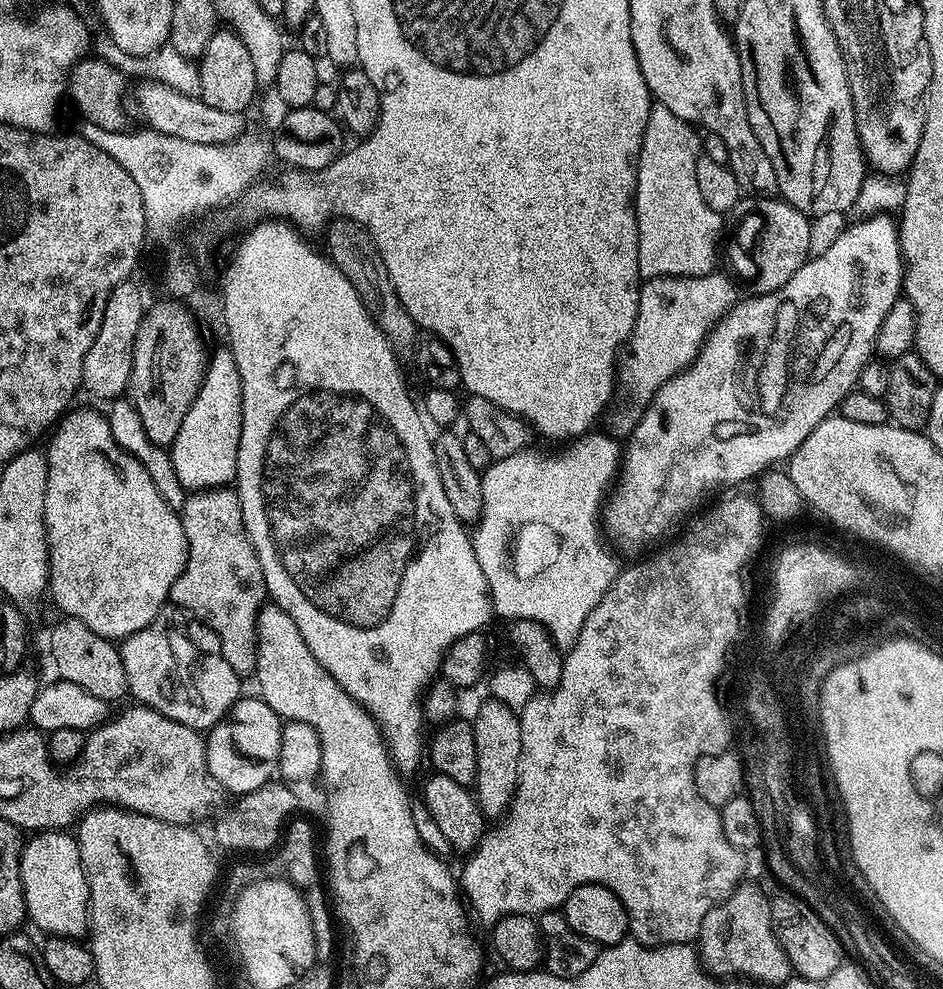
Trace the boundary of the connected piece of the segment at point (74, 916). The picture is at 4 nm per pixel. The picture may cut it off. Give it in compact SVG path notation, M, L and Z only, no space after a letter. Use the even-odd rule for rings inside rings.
M45 830L31 839L20 854L27 919L33 920L48 936L83 937L88 932L88 879L75 835L64 830Z

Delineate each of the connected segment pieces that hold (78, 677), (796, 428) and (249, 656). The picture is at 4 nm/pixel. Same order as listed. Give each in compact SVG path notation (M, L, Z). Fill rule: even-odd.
M73 616L60 618L48 636L48 644L52 647L52 660L56 663L55 675L59 679L74 682L74 686L82 686L82 690L94 694L94 698L109 702L126 696L128 683L119 647L113 641L102 638L102 634L94 634L86 622Z
M888 214L869 215L860 218L857 224L852 224L841 236L836 236L828 244L825 252L817 251L804 265L776 292L765 296L757 295L756 300L749 304L741 303L738 309L733 309L711 332L704 341L696 360L684 371L679 372L669 384L664 384L658 394L649 402L635 428L626 440L626 447L622 452L622 467L618 473L618 485L611 495L608 511L610 510L610 524L614 531L624 540L632 544L640 544L643 540L656 540L663 532L668 532L707 492L716 492L719 488L728 488L731 484L740 484L743 480L751 481L759 477L760 473L771 469L781 460L787 461L791 455L810 436L810 432L818 427L822 421L831 417L840 407L847 392L853 391L859 385L860 371L868 363L874 352L876 335L880 332L886 314L890 314L890 306L901 299L904 283L904 270L900 254L900 233L895 219ZM764 340L772 340L764 348ZM740 368L744 372L756 372L756 392L740 392Z
M231 487L200 490L189 495L182 509L188 539L188 561L172 587L171 603L201 616L220 635L222 655L235 672L256 671L256 619L266 603L268 587L258 554L248 537L239 495Z

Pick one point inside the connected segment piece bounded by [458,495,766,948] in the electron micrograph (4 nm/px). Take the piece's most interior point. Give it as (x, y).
(605, 795)

